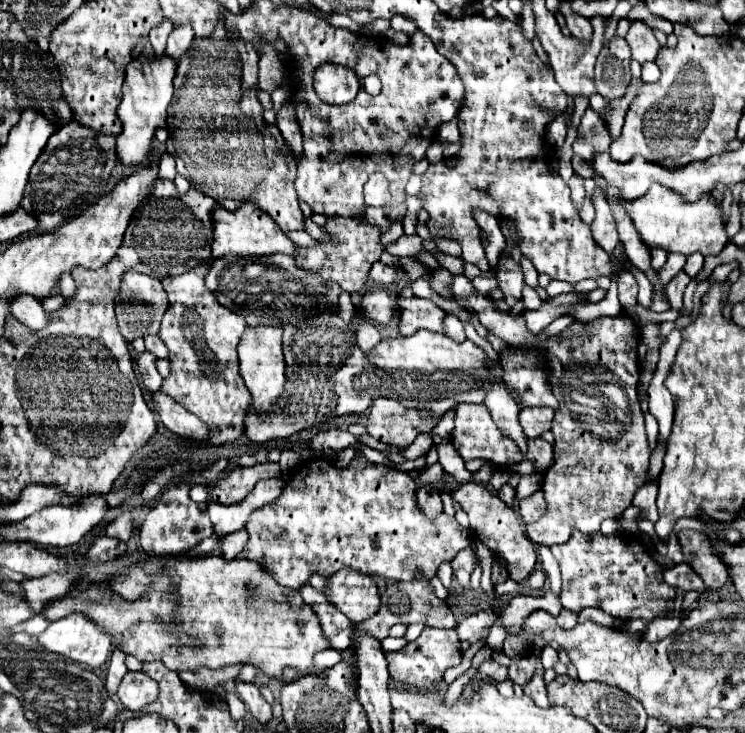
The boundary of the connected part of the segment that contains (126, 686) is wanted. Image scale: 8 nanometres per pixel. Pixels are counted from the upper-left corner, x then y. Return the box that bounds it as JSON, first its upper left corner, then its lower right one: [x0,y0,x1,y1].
[117,672,159,710]

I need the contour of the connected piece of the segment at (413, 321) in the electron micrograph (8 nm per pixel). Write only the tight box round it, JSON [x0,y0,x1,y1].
[397,298,445,336]

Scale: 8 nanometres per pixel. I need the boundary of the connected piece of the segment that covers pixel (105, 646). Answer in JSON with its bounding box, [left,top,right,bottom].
[39,614,113,668]

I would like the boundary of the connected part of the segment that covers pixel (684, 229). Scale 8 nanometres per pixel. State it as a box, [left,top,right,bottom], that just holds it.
[617,186,727,256]

